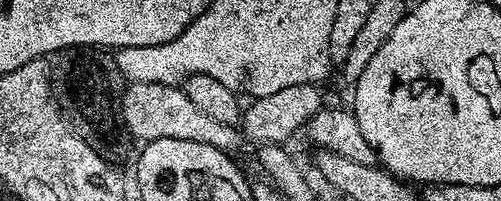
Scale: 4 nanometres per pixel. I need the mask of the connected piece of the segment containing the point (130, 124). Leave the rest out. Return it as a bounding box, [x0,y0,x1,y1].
[120,82,240,153]

